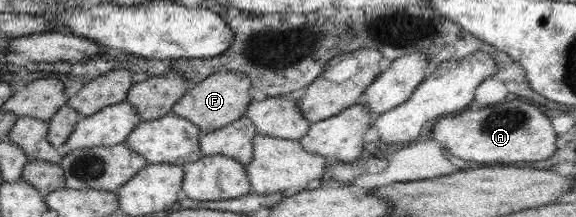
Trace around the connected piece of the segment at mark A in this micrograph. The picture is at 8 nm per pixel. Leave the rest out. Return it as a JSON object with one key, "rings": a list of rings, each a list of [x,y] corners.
{"rings":[[[520,100],[504,101],[486,108],[469,107],[460,113],[440,117],[435,123],[431,138],[454,156],[472,162],[498,162],[516,164],[550,158],[556,152],[556,138],[552,118]]]}

